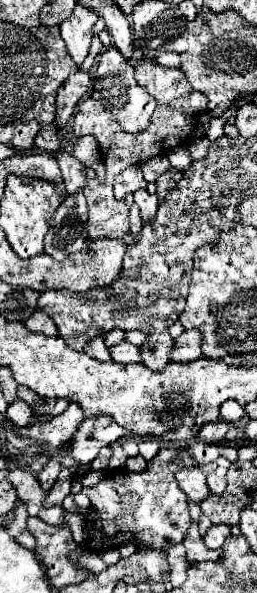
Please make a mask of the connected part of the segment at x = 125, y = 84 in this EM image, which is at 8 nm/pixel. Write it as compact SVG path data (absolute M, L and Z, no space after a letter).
M110 48L98 56L98 66L96 66L92 88L94 88L92 98L96 98L98 102L104 102L104 108L114 114L114 118L118 120L124 132L136 134L148 128L150 116L156 108L156 100L152 100L152 96L142 86L138 86L134 78L134 66L116 48Z

